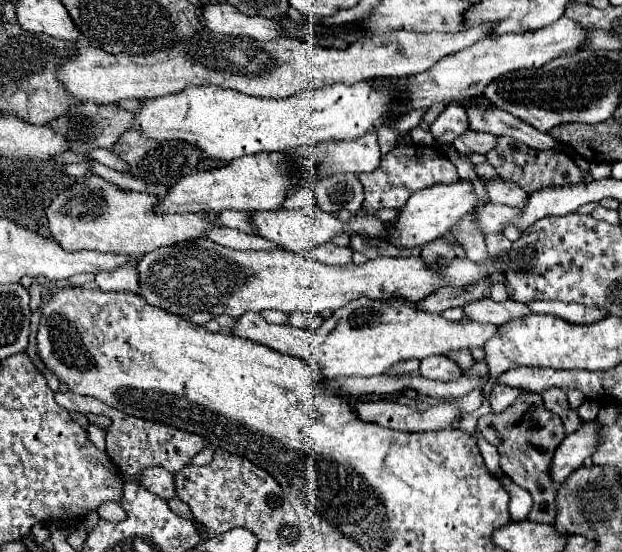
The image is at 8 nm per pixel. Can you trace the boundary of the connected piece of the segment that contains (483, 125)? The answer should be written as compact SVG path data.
M467 108L469 120L471 120L471 130L479 130L479 132L489 132L495 136L511 136L531 148L551 148L551 150L559 150L559 144L549 136L543 134L531 126L527 126L523 120L511 116L509 112L503 112L499 108L491 108L491 110L475 110L475 108Z

